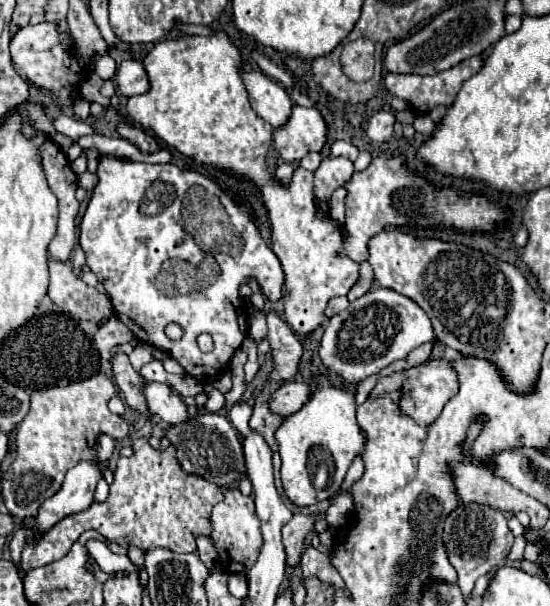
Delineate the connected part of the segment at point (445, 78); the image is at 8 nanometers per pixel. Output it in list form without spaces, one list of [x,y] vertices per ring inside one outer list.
[[[484,54],[474,56],[474,58],[468,58],[468,60],[460,62],[460,64],[456,64],[454,68],[448,68],[448,70],[438,72],[438,74],[434,74],[434,76],[394,74],[394,72],[388,72],[386,78],[384,78],[384,86],[386,86],[386,90],[388,90],[392,96],[402,98],[402,100],[408,102],[412,108],[416,108],[418,112],[426,114],[426,112],[430,112],[430,110],[436,108],[436,106],[446,106],[446,108],[452,106],[452,102],[454,102],[454,98],[456,98],[460,86],[462,86],[470,76],[474,76],[474,74],[482,68],[482,64],[484,64]]]

